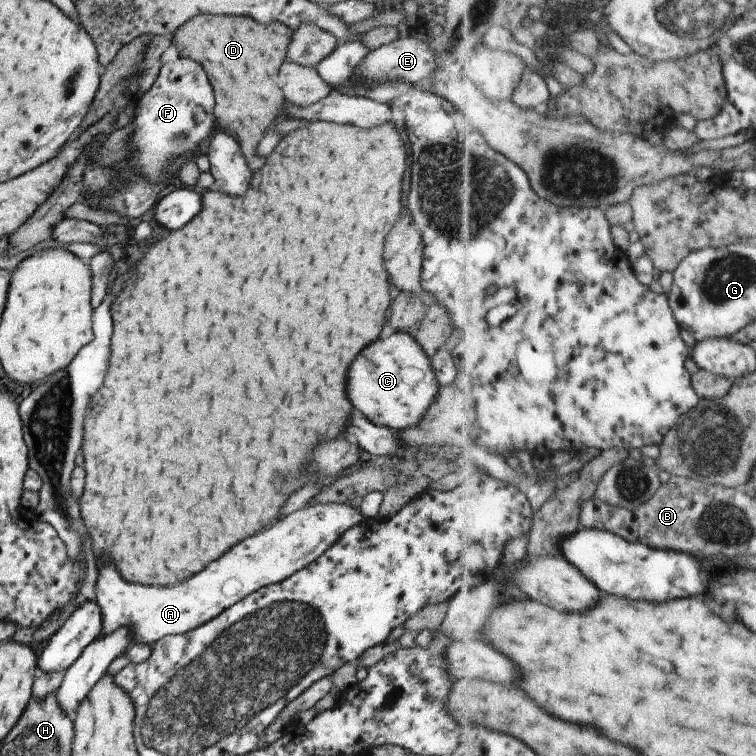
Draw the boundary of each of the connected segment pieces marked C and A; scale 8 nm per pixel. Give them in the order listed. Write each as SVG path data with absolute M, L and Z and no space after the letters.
M396 331L388 338L380 338L372 344L368 344L354 360L354 364L348 370L348 398L354 404L356 410L360 410L370 422L401 431L418 424L438 394L439 382L434 374L430 359L424 349L417 343L415 337L403 331Z
M308 504L288 518L276 522L272 528L238 542L226 554L210 562L202 572L180 586L170 588L130 584L114 568L112 559L104 559L97 564L95 599L103 618L103 634L127 626L133 632L131 645L137 642L152 645L165 636L181 635L198 628L259 588L286 580L316 561L327 548L338 542L343 532L360 524L362 519L360 510L346 504Z

